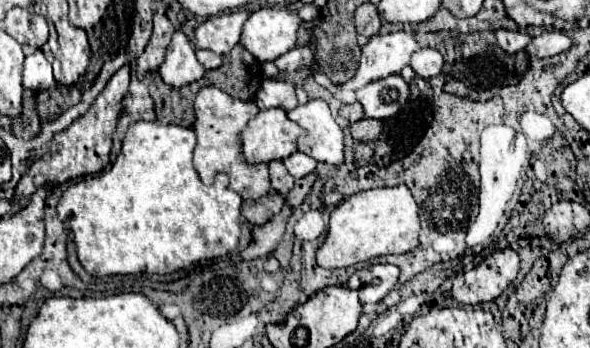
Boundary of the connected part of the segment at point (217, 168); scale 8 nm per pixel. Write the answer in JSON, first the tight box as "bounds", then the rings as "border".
{"bounds":[194,87,270,199],"border":[[[202,87],[194,99],[194,113],[196,123],[194,131],[198,135],[198,143],[194,149],[194,167],[200,175],[200,179],[206,185],[214,183],[214,177],[218,173],[226,173],[230,177],[230,189],[242,195],[242,199],[260,199],[270,191],[270,177],[268,177],[268,165],[266,163],[248,163],[242,155],[242,131],[246,123],[258,113],[258,107],[254,101],[240,101],[232,99],[218,87]]]}

